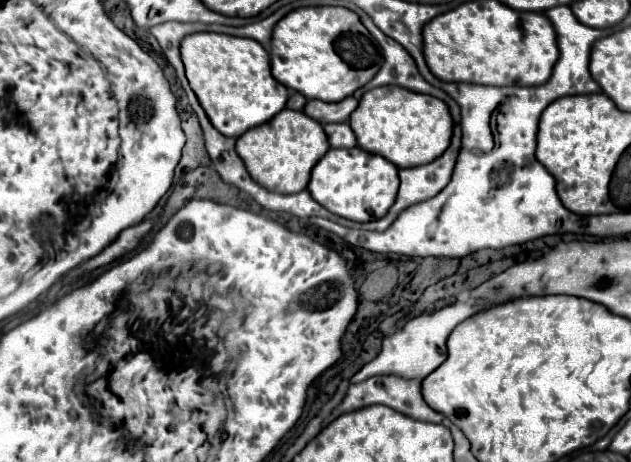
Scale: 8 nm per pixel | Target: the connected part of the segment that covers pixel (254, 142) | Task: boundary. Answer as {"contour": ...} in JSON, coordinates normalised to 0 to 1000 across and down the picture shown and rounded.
{"contour":[[[450,234],[428,264],[396,277],[374,303],[374,329],[387,346],[396,381],[431,416],[466,420],[479,416],[488,403],[491,372],[501,351],[520,329],[520,299],[498,255],[482,242],[466,242]]]}

